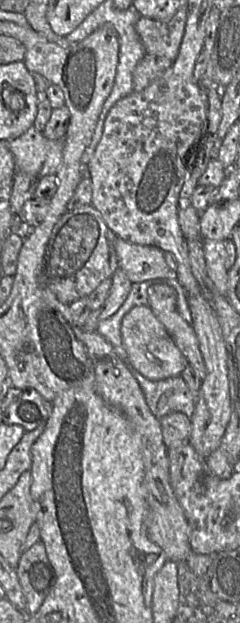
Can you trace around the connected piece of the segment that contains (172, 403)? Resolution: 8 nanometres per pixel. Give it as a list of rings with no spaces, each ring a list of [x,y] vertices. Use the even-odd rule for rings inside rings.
[[[125,362],[125,365],[138,381],[146,403],[156,418],[161,420],[172,412],[182,412],[188,417],[192,416],[196,396],[180,376],[152,380],[140,374],[129,362]]]

